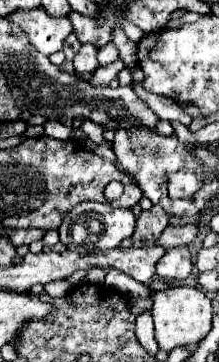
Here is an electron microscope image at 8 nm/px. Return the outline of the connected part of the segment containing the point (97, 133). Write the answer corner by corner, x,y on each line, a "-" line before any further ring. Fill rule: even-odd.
83,121
83,123
81,123
81,131
83,131
89,139
93,139
93,141
97,141
97,143
103,143
103,127
101,127
101,125
97,125
97,123
93,123
93,121

